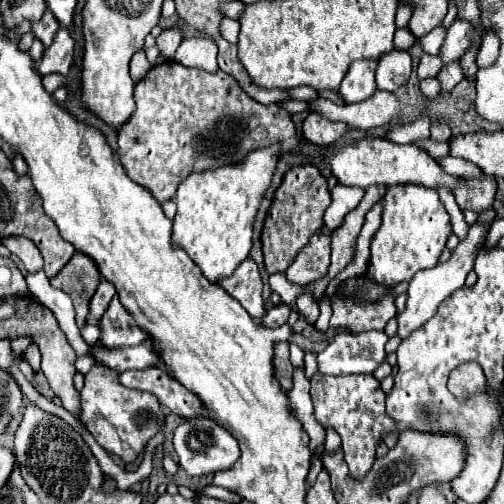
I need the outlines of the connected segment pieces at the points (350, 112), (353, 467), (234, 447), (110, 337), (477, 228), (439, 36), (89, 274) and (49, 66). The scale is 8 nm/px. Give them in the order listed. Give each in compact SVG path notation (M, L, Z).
M377 91L373 93L373 97L353 105L335 105L321 97L311 101L309 105L311 111L321 113L329 121L343 121L351 127L359 127L365 131L389 125L393 119L397 119L399 111L399 99L389 91Z
M321 375L311 379L311 399L315 405L315 419L323 427L333 427L341 441L345 461L355 479L361 479L375 461L375 447L381 443L383 433L397 431L391 417L385 413L385 393L373 375Z
M195 417L195 419L183 421L175 431L173 447L177 453L179 467L183 467L191 477L229 469L229 465L233 465L241 455L237 441L223 427L219 427L217 423L213 423L207 417Z
M117 297L111 299L109 309L99 321L99 329L101 329L99 341L105 347L133 347L139 345L141 341L147 341L147 333L137 329L135 319L129 313L125 313Z
M475 221L475 223L469 227L467 237L461 239L459 245L455 247L455 251L453 251L453 255L451 255L451 259L449 259L447 263L439 263L439 265L433 267L433 269L423 269L423 271L419 271L419 273L411 279L409 291L407 291L407 295L409 295L407 307L405 307L403 313L397 315L397 325L399 325L399 327L397 327L397 335L399 335L399 339L409 337L409 333L413 333L415 329L419 329L425 321L429 321L429 319L435 315L439 303L441 303L443 299L447 299L453 291L457 291L457 289L463 287L465 277L467 277L467 273L473 269L473 261L475 261L479 249L483 247L483 243L485 243L487 231L489 231L489 225L487 225L487 223Z
M441 25L435 27L429 35L425 35L425 39L421 39L423 51L429 53L429 55L437 55L439 49L441 49L441 45L443 45L445 35L447 35L447 29L445 29L445 27L441 27Z
M75 253L71 261L51 279L51 285L55 289L65 291L75 305L75 319L77 325L85 325L85 317L89 313L89 301L101 283L101 273L93 265L93 261L87 255Z
M61 27L53 39L53 45L45 49L45 53L37 65L37 71L41 75L49 75L49 73L67 75L71 63L73 63L73 39L71 39L69 31L65 27Z

